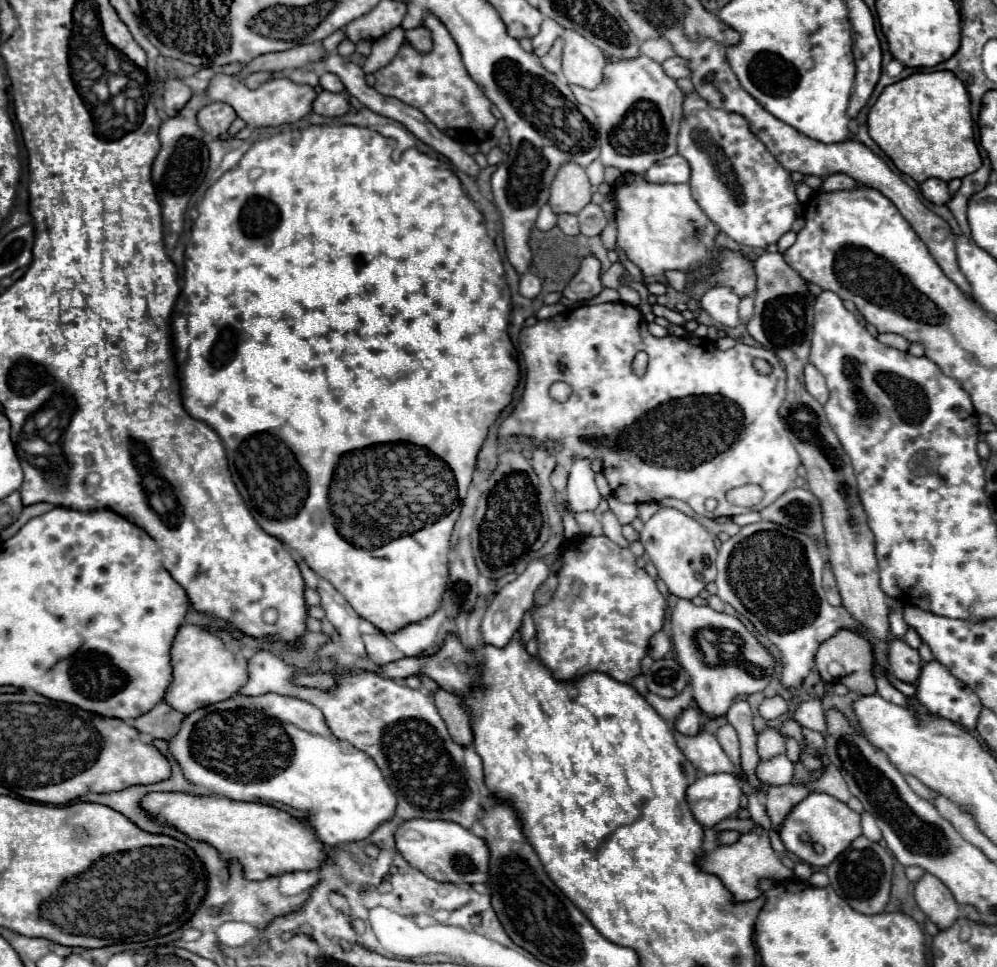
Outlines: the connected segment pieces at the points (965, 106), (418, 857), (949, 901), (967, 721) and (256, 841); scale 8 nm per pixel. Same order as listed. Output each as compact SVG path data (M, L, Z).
M951 71L915 73L885 87L869 111L867 129L871 139L891 157L895 167L917 183L931 177L949 183L981 167L969 111L969 93Z
M421 817L403 821L395 831L395 847L411 867L435 881L485 883L485 871L489 871L489 851L485 841L453 821Z
M925 873L915 883L915 901L919 909L939 927L951 927L959 917L959 905L951 891L931 873Z
M931 661L923 667L921 677L917 681L917 695L915 697L933 715L945 717L945 719L969 729L969 731L973 731L975 725L977 725L977 719L979 719L979 713L981 713L981 701L977 699L977 695L967 685L963 685L953 675L949 675L949 671L945 671L945 667L941 667L937 661Z
M147 793L141 801L139 807L153 819L175 827L183 835L195 841L203 841L217 849L219 857L223 861L237 861L243 867L245 879L267 879L279 873L289 873L289 871L315 871L323 865L325 859L325 849L323 843L313 837L305 821L291 817L285 811L279 811L269 805L261 803L239 803L227 797L213 797L213 795L193 795L193 793Z

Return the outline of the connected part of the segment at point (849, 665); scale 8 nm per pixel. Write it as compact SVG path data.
M839 629L833 637L821 643L817 655L815 655L815 665L825 683L843 683L851 691L871 695L875 693L875 683L873 683L873 655L869 655L869 643L865 643L865 637L859 635L857 631L851 629Z

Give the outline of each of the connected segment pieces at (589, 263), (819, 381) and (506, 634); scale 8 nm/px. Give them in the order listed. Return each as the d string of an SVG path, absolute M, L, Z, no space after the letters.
M587 255L581 261L579 273L569 281L569 285L563 289L563 297L571 301L587 301L593 299L603 291L601 283L601 263L595 255Z
M811 363L805 365L803 373L805 373L805 387L807 387L809 395L813 395L819 403L825 403L827 397L829 397L829 391L827 391L827 385L825 385L825 377Z
M535 559L527 565L527 569L511 583L507 583L497 595L495 599L489 603L487 611L485 611L485 617L481 621L481 643L483 645L493 645L493 647L505 647L513 635L519 631L521 627L521 619L523 615L533 607L533 595L537 591L537 587L549 577L549 567L541 561L541 559Z

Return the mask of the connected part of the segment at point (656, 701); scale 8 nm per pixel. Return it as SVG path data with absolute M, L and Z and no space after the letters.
M687 687L681 695L673 697L673 699L661 699L653 693L647 693L647 701L667 723L675 723L679 719L679 715L691 705L693 695L691 695L691 689Z

